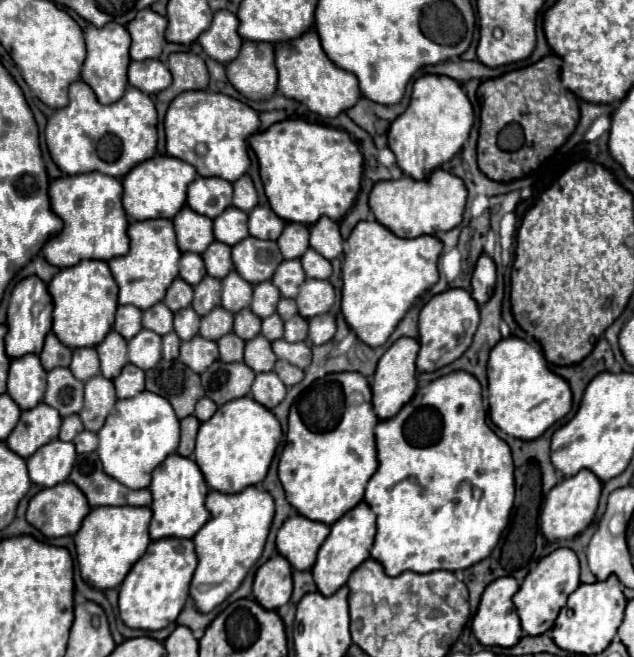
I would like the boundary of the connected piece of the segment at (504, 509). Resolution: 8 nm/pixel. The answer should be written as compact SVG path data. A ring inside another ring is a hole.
M458 370L432 380L424 388L418 388L410 404L406 404L394 418L378 422L376 444L378 444L378 470L374 472L374 476L366 486L364 500L378 518L378 532L370 556L384 566L386 574L398 576L406 570L420 574L432 570L454 572L454 570L464 570L488 558L492 548L498 544L502 530L509 524L515 498L515 466L510 454L510 446L502 438L498 438L494 430L486 424L486 410L482 404L480 382L472 374ZM448 424L456 424L456 430L448 430L446 428ZM460 484L470 484L472 488L478 488L476 492L468 492L466 496L462 496L462 512L460 512L460 496L456 498Z

